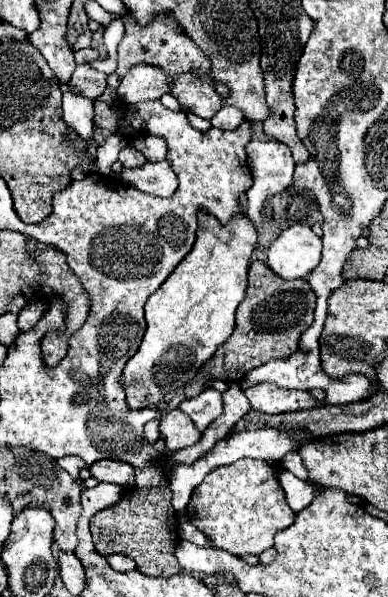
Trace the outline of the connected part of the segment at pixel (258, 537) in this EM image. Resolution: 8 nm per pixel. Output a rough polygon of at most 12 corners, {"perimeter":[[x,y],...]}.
{"perimeter":[[240,459],[192,493],[212,547],[260,555],[296,519],[280,463]]}

